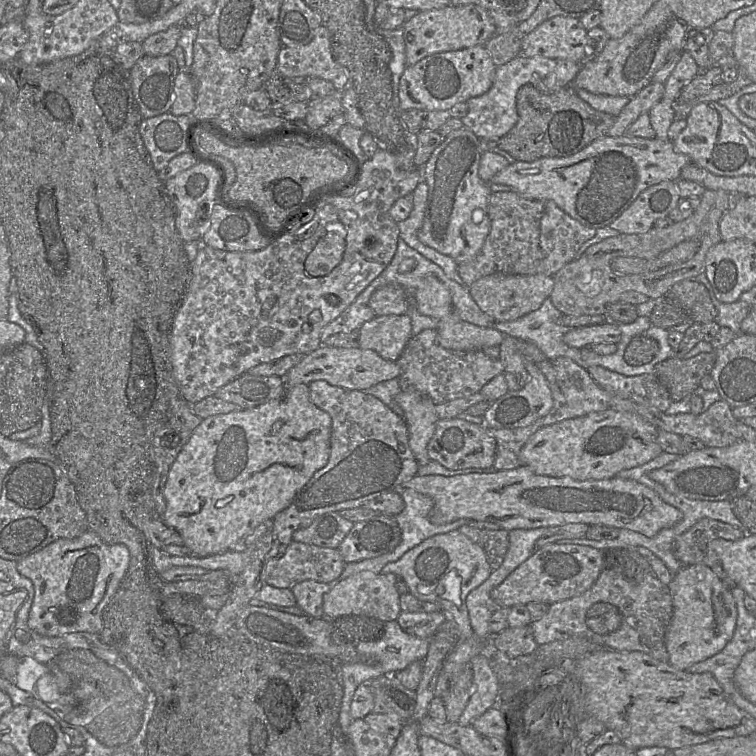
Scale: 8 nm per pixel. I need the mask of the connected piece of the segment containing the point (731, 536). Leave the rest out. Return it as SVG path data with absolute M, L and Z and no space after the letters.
M703 518L675 539L672 551L682 566L703 564L724 579L720 559L711 548L711 541L716 538L736 541L745 535L744 531L728 523Z

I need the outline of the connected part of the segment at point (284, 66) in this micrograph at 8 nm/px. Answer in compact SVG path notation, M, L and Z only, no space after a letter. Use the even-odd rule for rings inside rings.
M322 24L306 45L282 46L277 57L276 72L293 80L321 78L330 81L337 92L349 85L349 74L332 55L330 32Z

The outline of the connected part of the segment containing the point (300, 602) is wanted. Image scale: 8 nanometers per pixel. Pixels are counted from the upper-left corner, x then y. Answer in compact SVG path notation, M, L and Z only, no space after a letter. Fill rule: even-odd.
M305 580L294 585L291 590L295 596L296 605L305 615L323 618L323 596L330 591L328 583Z

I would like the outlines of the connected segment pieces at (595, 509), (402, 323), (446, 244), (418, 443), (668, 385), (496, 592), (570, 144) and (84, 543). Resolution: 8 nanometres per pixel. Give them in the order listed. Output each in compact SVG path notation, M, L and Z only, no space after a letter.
M528 466L488 473L468 473L446 477L427 475L403 482L402 489L412 489L431 497L434 506L429 520L435 525L458 519L472 519L497 524L507 531L560 526L568 523L604 525L629 529L654 537L683 518L682 512L664 502L656 492L635 480L612 477L578 481L570 477L550 477L534 473Z
M406 314L376 316L373 319L366 321L359 328L360 348L374 350L382 358L390 361L398 360L411 337L411 319Z
M462 126L443 138L423 166L423 180L428 185L428 198L418 238L423 244L453 258L458 264L474 258L490 232L488 203L491 190L490 183L484 182L478 174L481 155L480 139L470 129Z
M402 390L397 394L396 401L404 411L411 451L419 465L426 465L431 461L427 446L439 420L436 414L436 404L419 392Z
M700 353L690 359L668 358L654 368L654 374L659 382L668 390L673 401L678 402L692 393L700 386L701 379L710 374L716 362L716 353Z
M547 544L536 549L512 571L491 591L490 597L499 607L526 605L529 602L551 605L584 593L594 584L600 573L613 563L614 556L607 550L577 544Z
M531 84L523 85L517 92L516 107L517 123L496 145L515 161L523 162L573 155L596 139L606 136L616 119L616 116L592 108L578 96L572 85L552 94L544 94Z
M87 530L73 539L58 539L18 561L18 572L30 579L34 586L34 598L29 611L28 626L36 633L46 637L60 637L76 632L100 634L103 628L103 611L123 580L129 562L130 553L125 545L106 544L91 530Z

